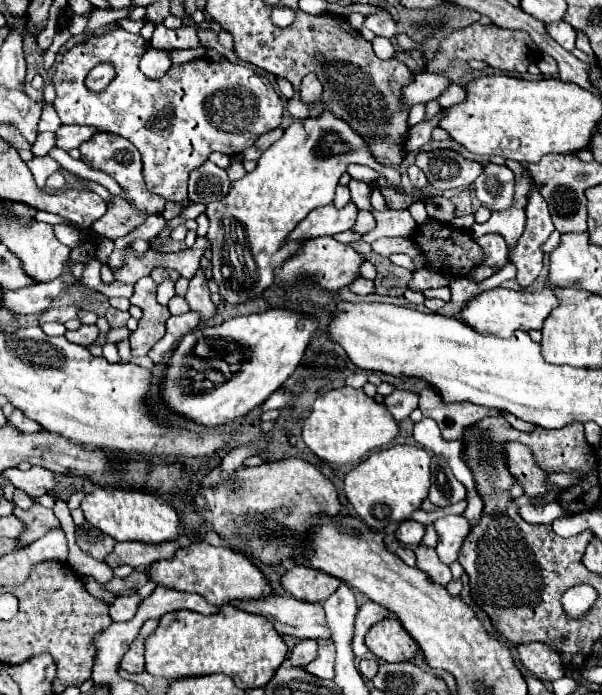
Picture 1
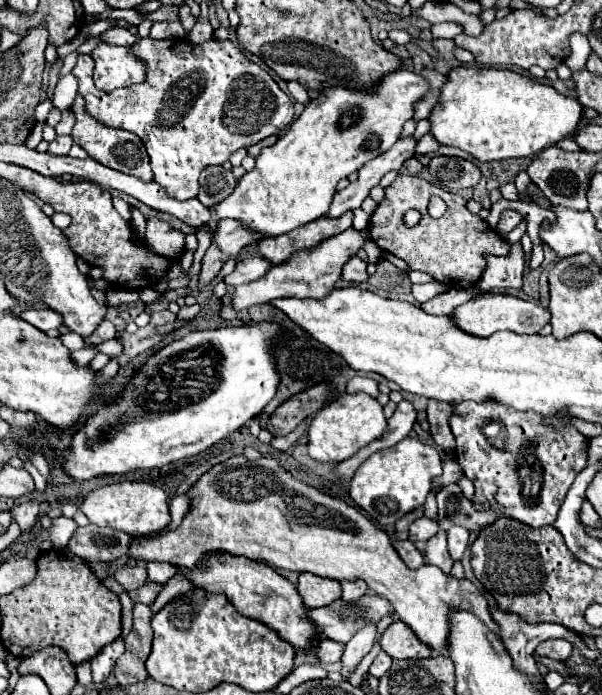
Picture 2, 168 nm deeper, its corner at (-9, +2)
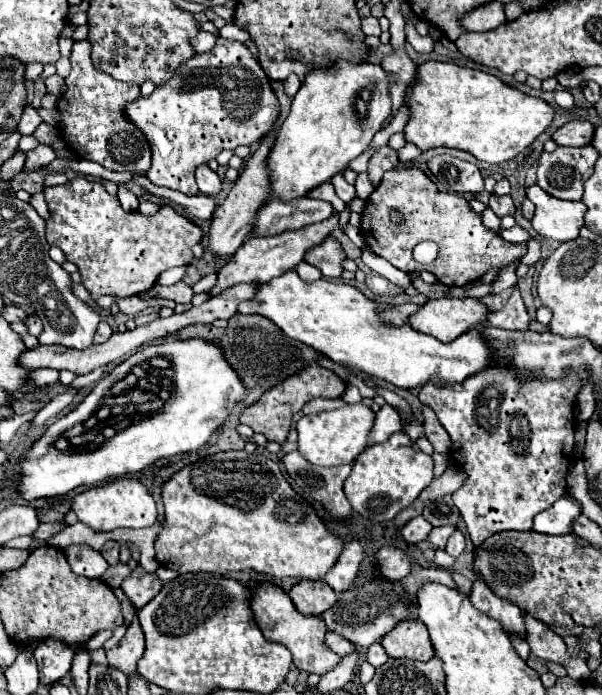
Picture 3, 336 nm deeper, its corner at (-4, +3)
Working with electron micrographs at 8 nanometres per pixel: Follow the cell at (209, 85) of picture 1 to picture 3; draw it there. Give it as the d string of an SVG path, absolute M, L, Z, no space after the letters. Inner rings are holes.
M219 36L213 50L189 58L151 96L139 96L125 110L151 146L153 164L147 178L157 186L195 196L199 194L195 168L217 158L221 150L251 146L269 134L279 118L279 100L249 48Z

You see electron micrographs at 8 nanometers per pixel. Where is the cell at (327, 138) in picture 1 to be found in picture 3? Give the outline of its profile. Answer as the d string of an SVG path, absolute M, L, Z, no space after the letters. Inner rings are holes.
M369 62L337 64L329 72L309 72L265 160L269 168L269 196L283 202L305 198L313 188L343 172L353 158L365 152L391 116L391 82L389 72Z

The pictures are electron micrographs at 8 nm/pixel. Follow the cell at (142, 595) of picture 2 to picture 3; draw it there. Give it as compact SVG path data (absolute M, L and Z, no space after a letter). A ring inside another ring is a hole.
M135 568L131 576L121 584L121 590L139 610L157 596L157 592L161 590L161 580L157 578L157 574L147 574L141 568Z

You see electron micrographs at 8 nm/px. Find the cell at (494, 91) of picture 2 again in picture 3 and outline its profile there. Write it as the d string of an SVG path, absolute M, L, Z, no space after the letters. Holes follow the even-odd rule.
M425 62L417 68L417 76L419 82L405 98L411 108L405 138L421 150L437 146L459 148L481 162L501 164L533 144L555 118L555 108L551 104L537 96L523 94L483 70L471 70L449 62Z

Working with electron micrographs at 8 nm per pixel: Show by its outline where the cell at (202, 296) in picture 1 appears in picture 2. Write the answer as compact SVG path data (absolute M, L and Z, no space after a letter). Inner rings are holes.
M212 241L212 245L208 247L208 251L206 251L204 259L202 259L200 287L204 287L204 285L212 283L212 281L216 279L218 271L222 269L222 265L224 265L228 259L232 259L232 255L226 255L226 253L222 253L222 251L218 249L218 245L214 245L214 241Z

